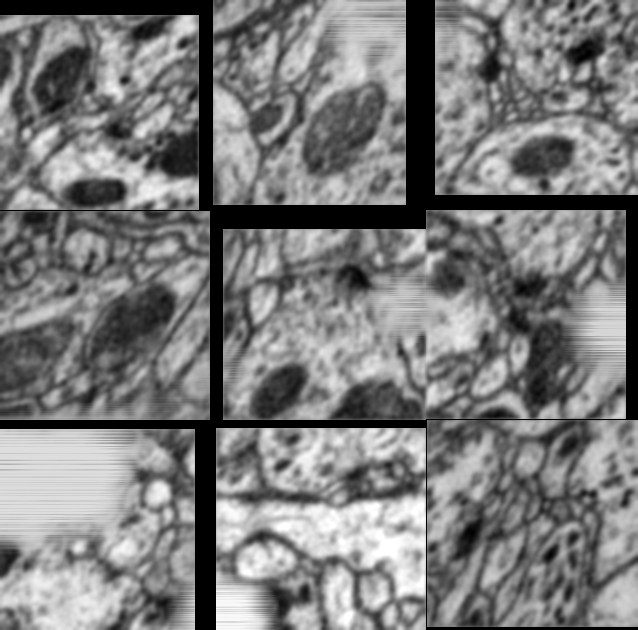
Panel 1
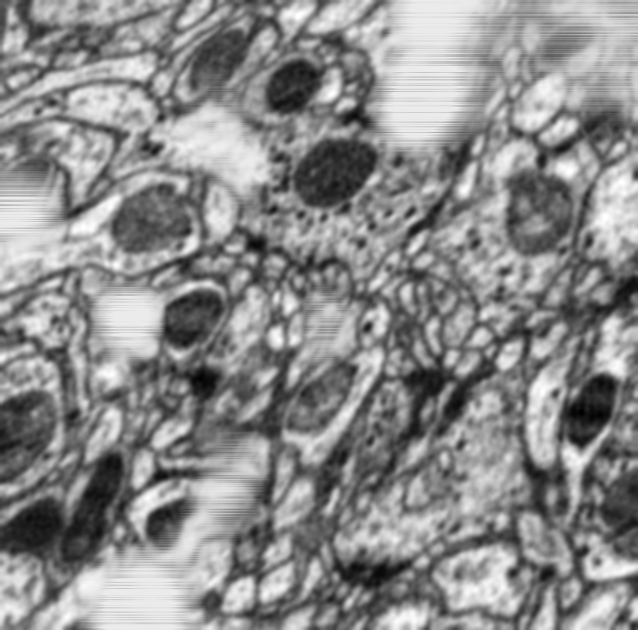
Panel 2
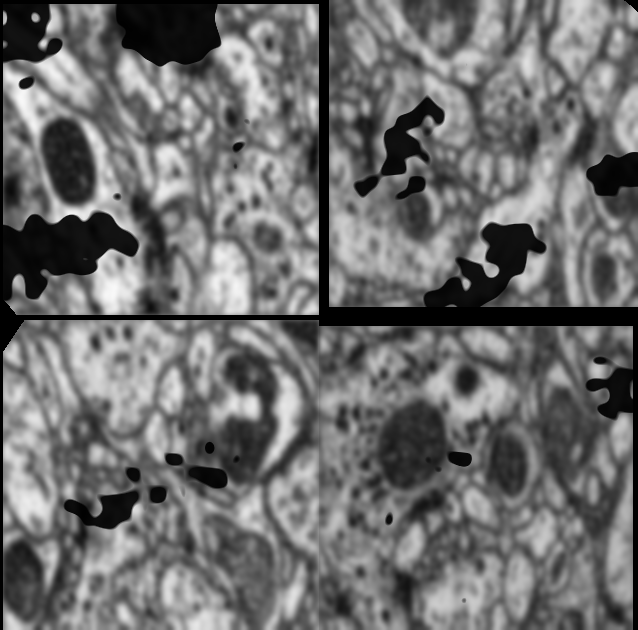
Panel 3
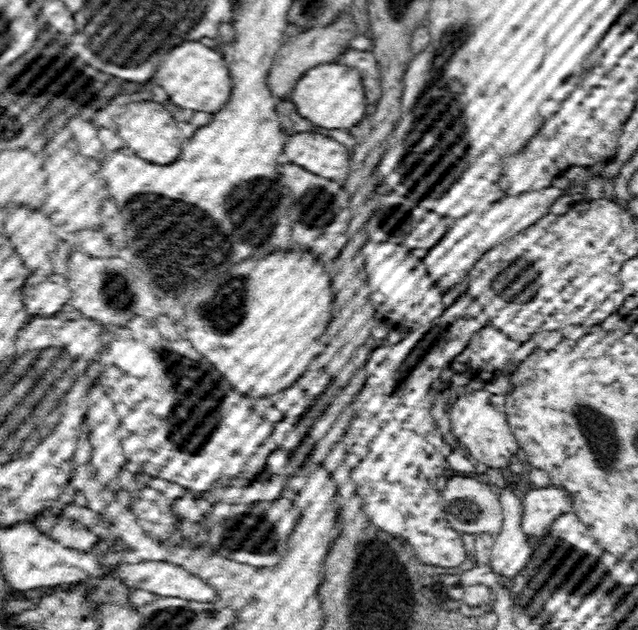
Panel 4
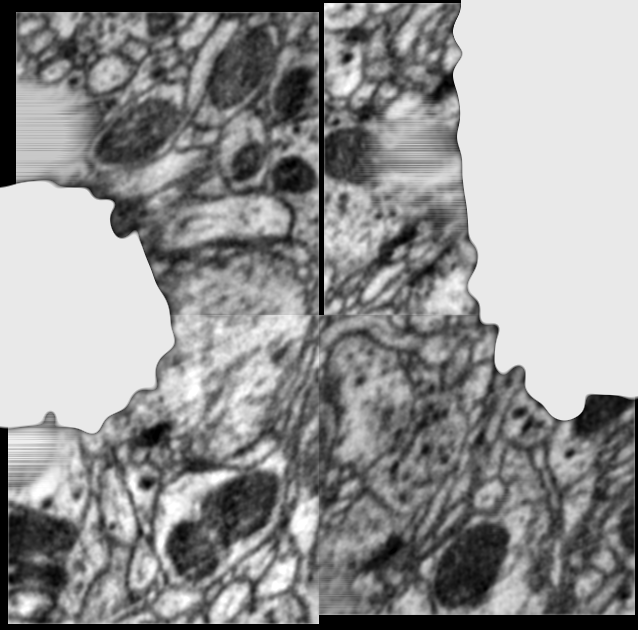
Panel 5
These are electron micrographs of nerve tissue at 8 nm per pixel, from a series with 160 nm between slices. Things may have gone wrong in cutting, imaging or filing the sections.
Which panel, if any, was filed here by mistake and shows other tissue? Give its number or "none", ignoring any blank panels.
4

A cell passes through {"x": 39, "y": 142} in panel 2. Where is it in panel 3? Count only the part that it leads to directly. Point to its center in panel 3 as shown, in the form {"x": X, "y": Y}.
{"x": 607, "y": 273}

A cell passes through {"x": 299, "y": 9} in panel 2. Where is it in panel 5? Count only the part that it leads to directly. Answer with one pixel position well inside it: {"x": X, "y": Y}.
{"x": 342, "y": 11}

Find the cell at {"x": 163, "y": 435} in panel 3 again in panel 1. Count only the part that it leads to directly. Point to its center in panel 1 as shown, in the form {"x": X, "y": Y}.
{"x": 496, "y": 373}

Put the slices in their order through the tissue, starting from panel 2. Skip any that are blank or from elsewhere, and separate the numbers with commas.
2, 3, 5, 1

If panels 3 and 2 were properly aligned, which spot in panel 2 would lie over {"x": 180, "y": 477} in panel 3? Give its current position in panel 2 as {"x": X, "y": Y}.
{"x": 294, "y": 536}

